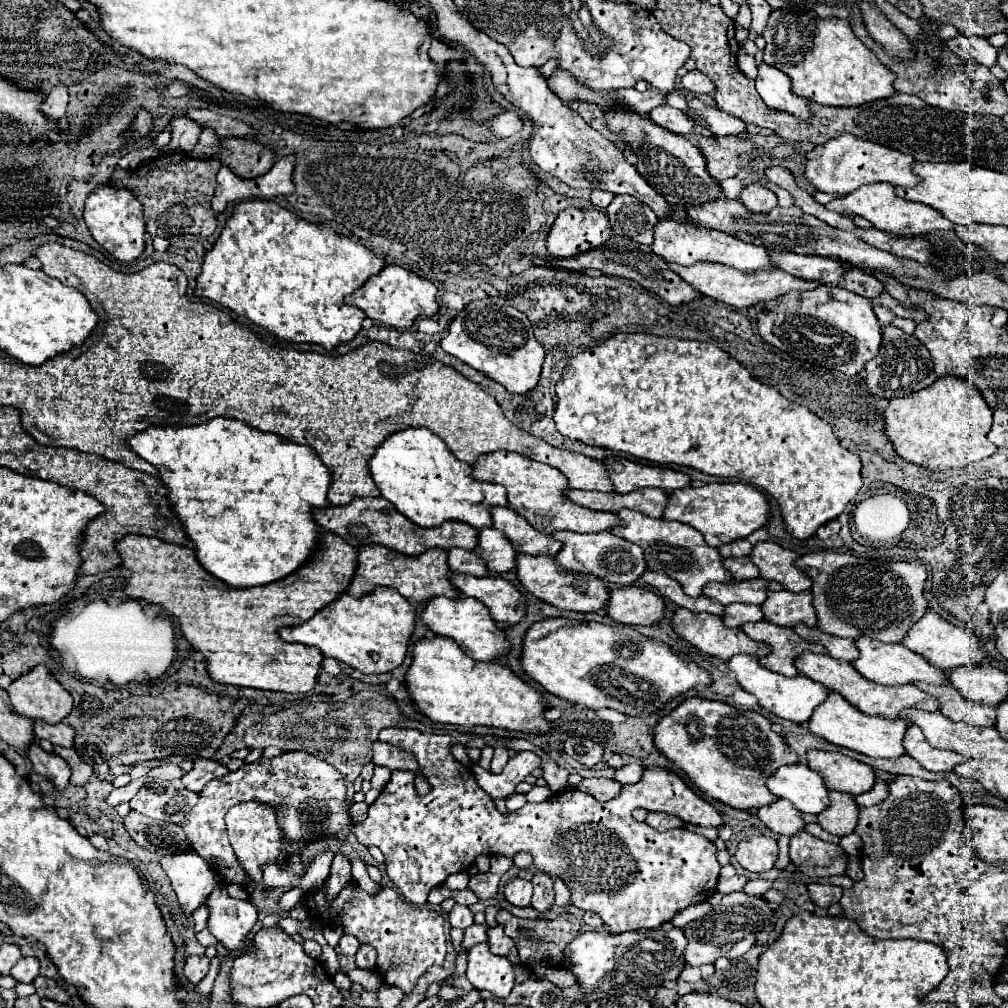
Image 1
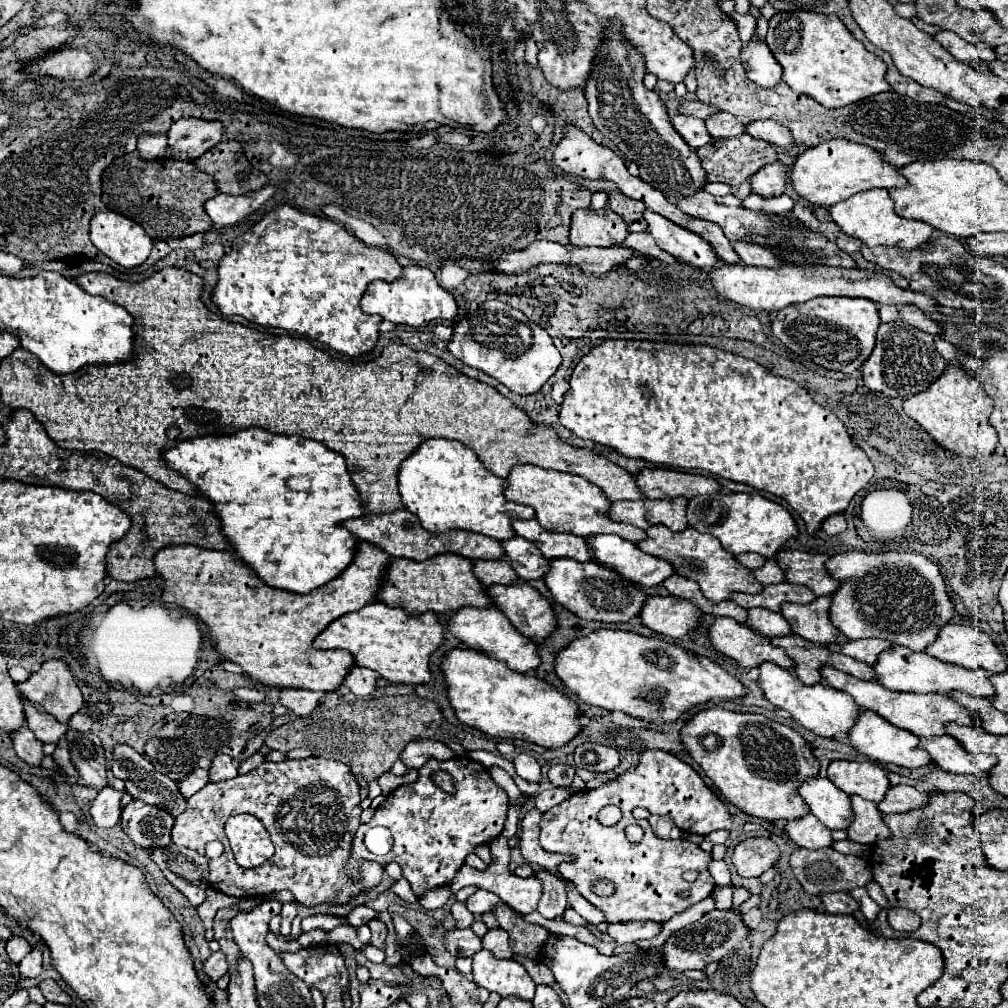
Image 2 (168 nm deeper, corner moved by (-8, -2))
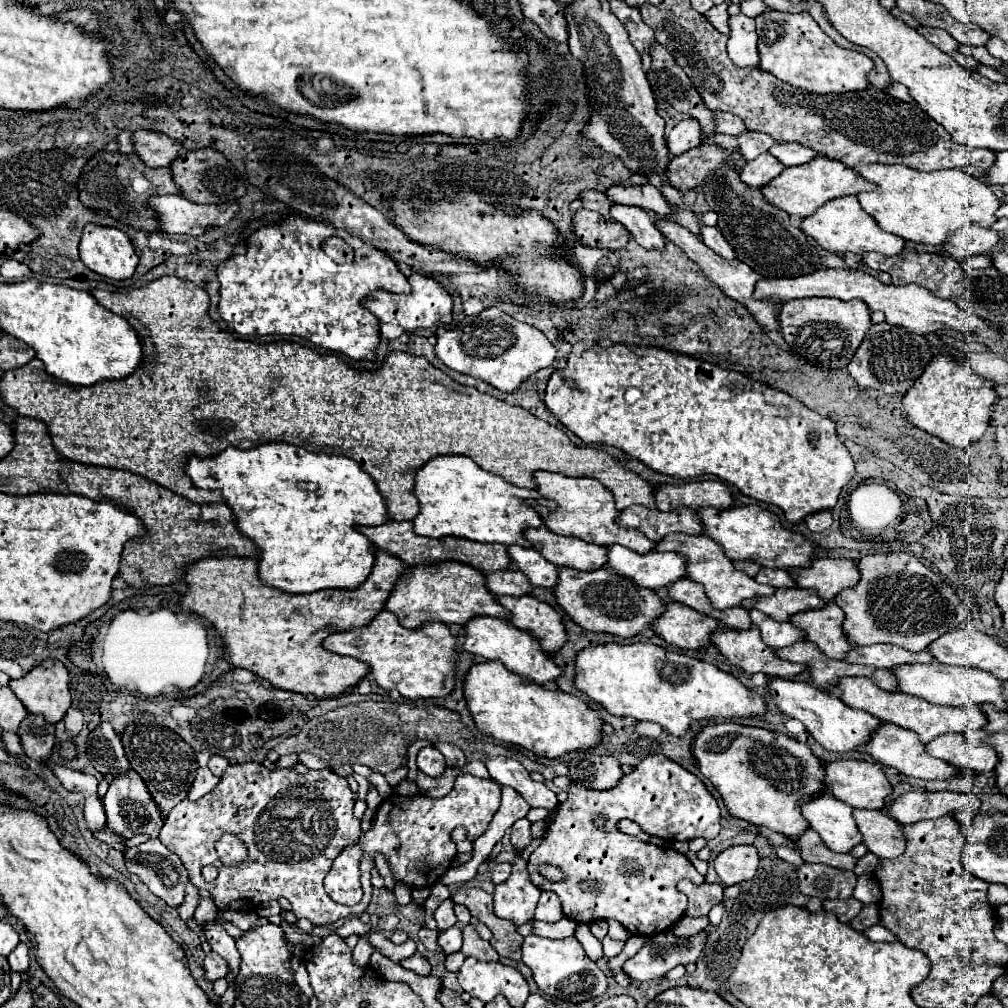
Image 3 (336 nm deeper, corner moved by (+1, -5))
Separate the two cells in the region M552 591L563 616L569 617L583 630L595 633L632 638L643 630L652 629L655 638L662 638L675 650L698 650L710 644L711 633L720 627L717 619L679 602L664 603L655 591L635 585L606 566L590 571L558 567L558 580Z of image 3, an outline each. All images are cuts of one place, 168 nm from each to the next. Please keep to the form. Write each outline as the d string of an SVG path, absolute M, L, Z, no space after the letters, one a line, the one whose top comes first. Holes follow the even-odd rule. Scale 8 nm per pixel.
M606 566L590 571L558 567L558 580L552 591L554 591L558 609L563 613L563 616L569 617L583 630L595 633L610 633L623 638L632 638L643 630L651 629L653 621L656 621L659 615L664 612L664 600L659 598L655 591L635 585L629 578L613 572Z
M675 601L664 603L664 612L651 624L655 638L662 638L675 650L698 650L710 644L710 635L717 627L717 619Z

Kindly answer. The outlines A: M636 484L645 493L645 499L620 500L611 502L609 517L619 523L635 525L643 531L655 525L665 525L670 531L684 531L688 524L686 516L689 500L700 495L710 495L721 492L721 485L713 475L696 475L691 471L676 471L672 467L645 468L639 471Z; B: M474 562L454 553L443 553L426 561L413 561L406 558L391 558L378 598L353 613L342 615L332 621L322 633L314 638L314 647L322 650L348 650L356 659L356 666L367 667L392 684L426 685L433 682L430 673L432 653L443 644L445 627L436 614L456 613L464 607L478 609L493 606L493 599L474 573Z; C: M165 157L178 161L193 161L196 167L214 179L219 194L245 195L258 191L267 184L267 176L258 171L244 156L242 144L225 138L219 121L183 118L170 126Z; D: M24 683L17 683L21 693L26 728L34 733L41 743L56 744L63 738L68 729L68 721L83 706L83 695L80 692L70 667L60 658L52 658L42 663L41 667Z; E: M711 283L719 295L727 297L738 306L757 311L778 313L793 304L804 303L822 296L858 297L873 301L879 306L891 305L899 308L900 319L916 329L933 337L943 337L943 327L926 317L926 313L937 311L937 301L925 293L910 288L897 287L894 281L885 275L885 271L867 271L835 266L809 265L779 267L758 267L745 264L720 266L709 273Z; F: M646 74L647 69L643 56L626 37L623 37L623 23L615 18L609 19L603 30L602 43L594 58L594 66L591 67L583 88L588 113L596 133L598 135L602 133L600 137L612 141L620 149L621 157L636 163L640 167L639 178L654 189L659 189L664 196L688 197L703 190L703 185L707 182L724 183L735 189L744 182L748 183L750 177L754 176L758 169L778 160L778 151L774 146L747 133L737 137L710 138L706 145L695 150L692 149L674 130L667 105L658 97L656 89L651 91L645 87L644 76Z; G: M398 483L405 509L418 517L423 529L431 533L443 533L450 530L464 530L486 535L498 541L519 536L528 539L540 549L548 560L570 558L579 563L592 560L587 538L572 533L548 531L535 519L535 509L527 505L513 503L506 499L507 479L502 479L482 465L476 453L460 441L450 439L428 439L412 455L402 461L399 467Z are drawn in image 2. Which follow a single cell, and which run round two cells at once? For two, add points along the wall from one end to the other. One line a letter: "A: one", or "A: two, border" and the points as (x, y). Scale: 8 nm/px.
A: two, border (646, 498), (672, 499), (675, 496), (683, 496), (689, 499)
B: two, border (377, 600), (392, 607), (399, 606), (413, 615), (427, 611), (435, 614)
C: two, border (225, 139), (220, 140), (192, 160)
D: two, border (21, 696), (36, 702), (59, 722), (66, 724)
E: two, border (898, 307), (907, 304), (916, 307), (925, 314)
F: two, border (695, 150), (700, 166), (707, 181)
G: two, border (534, 518), (517, 518), (511, 524), (516, 535)

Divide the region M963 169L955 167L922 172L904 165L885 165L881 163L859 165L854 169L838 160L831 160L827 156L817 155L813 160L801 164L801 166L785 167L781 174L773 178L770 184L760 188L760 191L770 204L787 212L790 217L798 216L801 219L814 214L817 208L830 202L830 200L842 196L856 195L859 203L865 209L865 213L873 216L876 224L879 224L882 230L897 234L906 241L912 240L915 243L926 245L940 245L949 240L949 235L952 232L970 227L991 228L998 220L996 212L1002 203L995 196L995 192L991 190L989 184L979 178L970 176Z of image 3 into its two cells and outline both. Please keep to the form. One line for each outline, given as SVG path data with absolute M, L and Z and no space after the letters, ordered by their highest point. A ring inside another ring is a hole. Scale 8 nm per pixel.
M817 155L813 160L801 164L801 166L785 167L781 174L773 178L770 184L760 188L760 191L770 204L787 212L790 217L798 216L805 219L830 200L872 191L875 188L876 185L873 182L863 178L854 168L849 168L846 164L842 164L838 160L831 160L827 156Z
M859 165L855 171L873 182L876 188L861 192L856 198L865 213L873 216L882 230L897 234L906 241L944 244L952 232L970 227L991 228L998 220L996 212L1002 203L995 192L989 184L970 176L963 169L955 167L922 172L904 165Z

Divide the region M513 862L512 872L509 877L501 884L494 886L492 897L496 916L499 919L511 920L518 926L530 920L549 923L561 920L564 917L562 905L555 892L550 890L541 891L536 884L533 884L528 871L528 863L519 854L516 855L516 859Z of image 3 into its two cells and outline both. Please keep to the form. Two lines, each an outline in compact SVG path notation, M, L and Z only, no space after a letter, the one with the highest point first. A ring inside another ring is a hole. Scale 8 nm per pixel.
M516 855L512 872L505 881L494 886L494 911L499 919L507 919L518 926L534 920L534 912L541 890L530 879L528 863Z
M543 890L534 912L534 921L552 923L561 920L563 917L562 905L555 892Z

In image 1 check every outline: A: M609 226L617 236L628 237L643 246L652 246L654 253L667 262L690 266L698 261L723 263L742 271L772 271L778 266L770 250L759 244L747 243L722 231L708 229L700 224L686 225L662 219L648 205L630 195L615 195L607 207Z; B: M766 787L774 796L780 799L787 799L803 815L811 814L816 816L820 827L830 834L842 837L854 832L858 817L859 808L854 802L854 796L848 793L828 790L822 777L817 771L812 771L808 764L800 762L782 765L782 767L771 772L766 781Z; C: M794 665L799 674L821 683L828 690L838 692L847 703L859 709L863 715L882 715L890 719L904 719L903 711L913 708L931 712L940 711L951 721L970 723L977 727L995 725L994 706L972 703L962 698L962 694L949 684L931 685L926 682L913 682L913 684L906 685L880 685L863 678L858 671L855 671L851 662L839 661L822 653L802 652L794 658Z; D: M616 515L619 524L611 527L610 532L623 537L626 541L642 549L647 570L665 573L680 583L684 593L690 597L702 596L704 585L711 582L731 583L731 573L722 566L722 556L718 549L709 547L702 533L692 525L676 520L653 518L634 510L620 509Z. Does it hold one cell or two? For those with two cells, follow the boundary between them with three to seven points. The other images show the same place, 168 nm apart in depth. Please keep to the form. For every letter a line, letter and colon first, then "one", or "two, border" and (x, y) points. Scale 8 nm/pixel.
A: two, border (661, 218), (653, 228), (652, 245)
B: two, border (829, 790), (827, 792), (828, 804), (814, 815)
C: two, border (913, 685), (931, 694), (937, 700), (939, 710)
D: one

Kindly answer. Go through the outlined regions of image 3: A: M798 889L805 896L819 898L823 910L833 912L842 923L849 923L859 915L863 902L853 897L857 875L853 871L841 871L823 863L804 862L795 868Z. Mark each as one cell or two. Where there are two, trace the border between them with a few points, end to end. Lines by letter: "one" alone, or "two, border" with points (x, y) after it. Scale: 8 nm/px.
A: two, border (852, 895), (846, 899), (831, 898), (822, 900)

